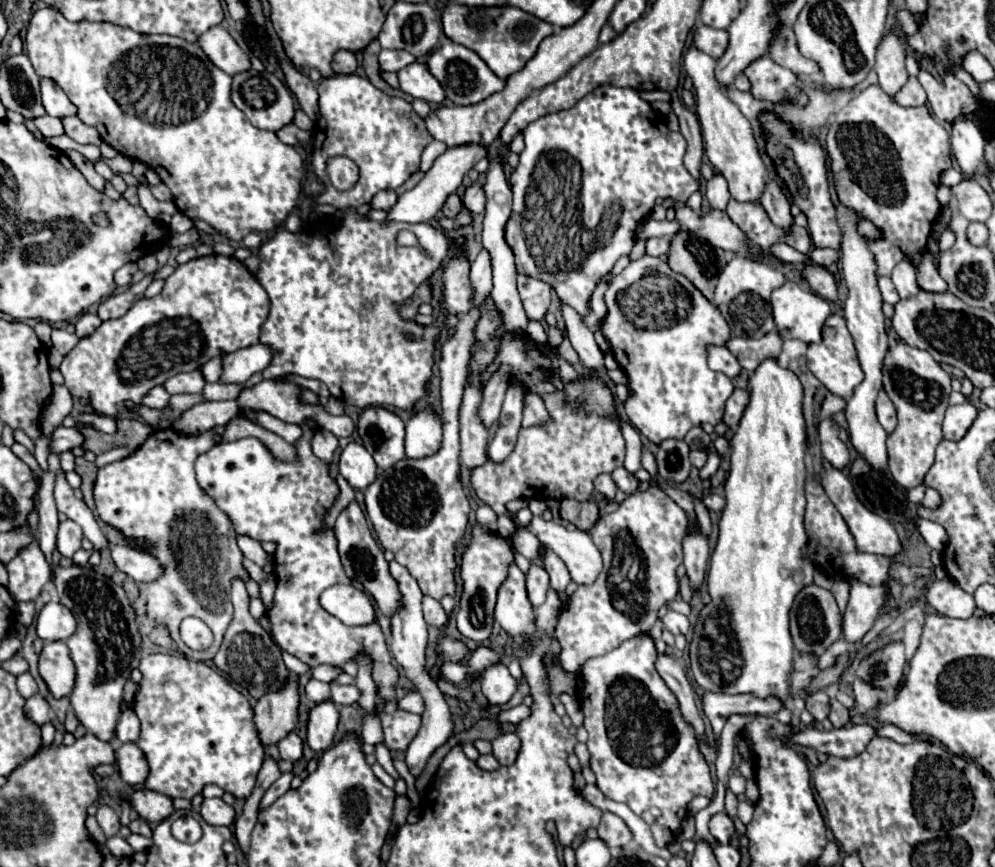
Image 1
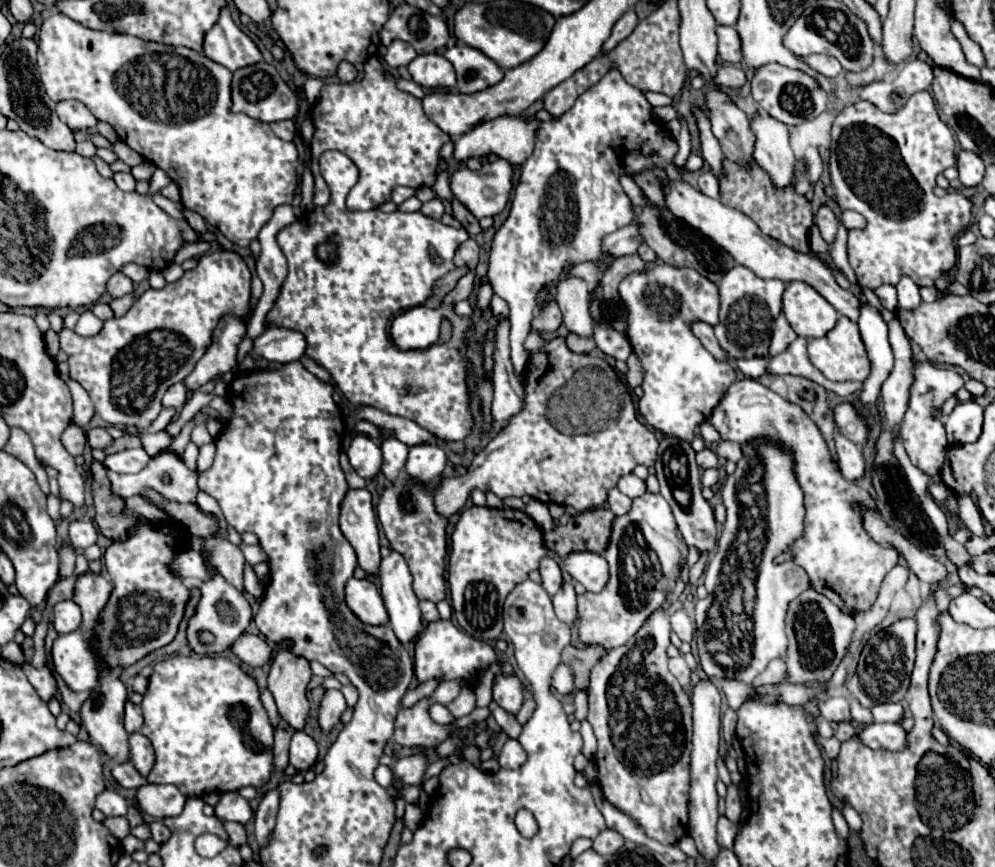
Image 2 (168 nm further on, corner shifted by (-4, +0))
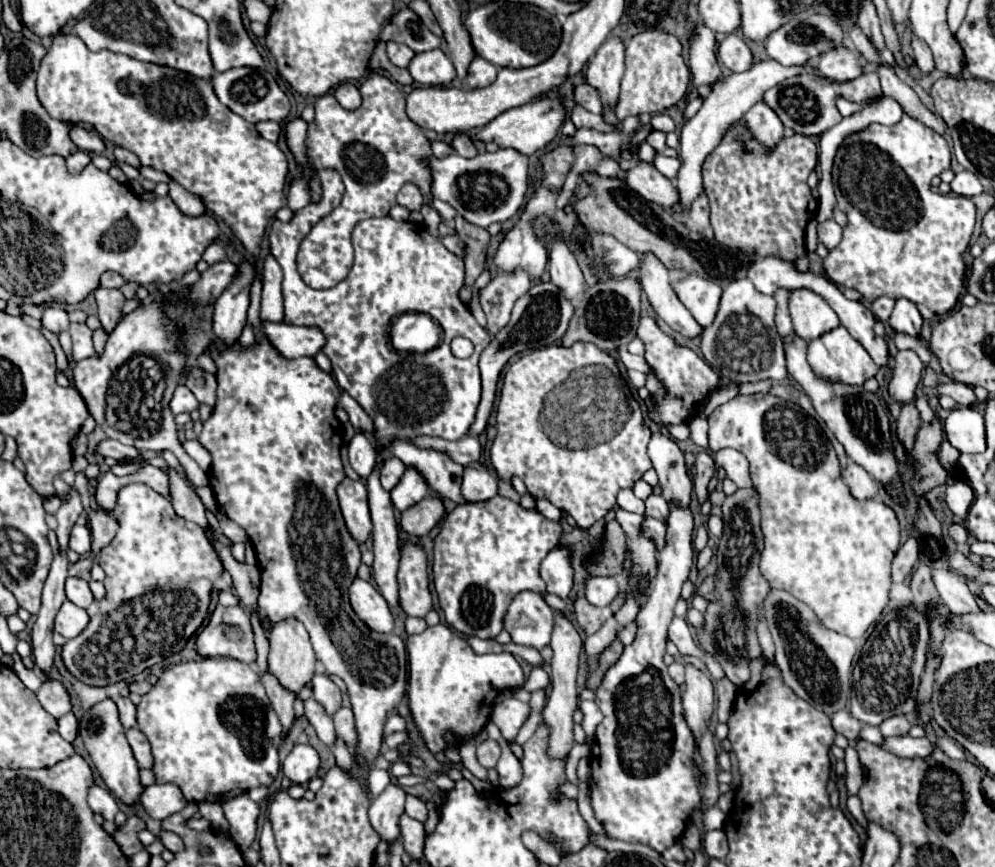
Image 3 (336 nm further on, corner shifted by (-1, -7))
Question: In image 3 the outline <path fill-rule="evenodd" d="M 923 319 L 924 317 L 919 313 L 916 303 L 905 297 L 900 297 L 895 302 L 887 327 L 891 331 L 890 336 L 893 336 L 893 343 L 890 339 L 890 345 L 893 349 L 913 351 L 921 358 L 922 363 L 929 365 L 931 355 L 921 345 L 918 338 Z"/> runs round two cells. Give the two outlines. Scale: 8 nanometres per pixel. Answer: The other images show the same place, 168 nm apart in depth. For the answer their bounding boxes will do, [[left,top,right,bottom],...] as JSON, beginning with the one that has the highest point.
[[887,297,923,337],[890,332,931,365]]

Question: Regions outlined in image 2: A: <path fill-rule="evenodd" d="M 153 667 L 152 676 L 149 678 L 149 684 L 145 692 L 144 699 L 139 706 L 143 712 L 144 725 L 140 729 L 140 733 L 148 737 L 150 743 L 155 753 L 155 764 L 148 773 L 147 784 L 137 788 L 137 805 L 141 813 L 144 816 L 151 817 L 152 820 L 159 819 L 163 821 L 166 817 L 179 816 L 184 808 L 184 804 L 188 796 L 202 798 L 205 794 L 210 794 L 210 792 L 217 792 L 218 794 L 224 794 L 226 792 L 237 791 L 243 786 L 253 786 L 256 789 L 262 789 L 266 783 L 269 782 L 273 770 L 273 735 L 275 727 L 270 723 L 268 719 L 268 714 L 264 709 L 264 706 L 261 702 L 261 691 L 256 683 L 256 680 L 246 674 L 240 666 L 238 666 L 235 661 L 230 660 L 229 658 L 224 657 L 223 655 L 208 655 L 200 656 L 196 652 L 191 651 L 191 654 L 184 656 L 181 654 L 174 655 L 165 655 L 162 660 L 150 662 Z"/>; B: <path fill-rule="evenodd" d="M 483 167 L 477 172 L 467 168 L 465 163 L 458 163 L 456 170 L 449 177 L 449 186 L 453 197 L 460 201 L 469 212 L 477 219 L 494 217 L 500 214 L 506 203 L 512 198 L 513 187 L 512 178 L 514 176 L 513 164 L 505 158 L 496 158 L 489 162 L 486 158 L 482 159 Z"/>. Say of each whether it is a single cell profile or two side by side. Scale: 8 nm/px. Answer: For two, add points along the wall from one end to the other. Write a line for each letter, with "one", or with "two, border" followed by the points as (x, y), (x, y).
A: two, border (147, 783), (172, 783), (187, 796)
B: one

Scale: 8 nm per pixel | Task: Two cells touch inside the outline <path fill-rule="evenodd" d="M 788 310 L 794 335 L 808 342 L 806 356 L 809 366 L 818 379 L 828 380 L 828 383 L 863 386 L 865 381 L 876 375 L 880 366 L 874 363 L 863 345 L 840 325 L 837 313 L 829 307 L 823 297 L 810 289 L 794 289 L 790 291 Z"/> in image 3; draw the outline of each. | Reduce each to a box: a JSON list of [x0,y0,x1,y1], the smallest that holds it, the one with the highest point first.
[[788,289,840,342],[807,325,880,386]]

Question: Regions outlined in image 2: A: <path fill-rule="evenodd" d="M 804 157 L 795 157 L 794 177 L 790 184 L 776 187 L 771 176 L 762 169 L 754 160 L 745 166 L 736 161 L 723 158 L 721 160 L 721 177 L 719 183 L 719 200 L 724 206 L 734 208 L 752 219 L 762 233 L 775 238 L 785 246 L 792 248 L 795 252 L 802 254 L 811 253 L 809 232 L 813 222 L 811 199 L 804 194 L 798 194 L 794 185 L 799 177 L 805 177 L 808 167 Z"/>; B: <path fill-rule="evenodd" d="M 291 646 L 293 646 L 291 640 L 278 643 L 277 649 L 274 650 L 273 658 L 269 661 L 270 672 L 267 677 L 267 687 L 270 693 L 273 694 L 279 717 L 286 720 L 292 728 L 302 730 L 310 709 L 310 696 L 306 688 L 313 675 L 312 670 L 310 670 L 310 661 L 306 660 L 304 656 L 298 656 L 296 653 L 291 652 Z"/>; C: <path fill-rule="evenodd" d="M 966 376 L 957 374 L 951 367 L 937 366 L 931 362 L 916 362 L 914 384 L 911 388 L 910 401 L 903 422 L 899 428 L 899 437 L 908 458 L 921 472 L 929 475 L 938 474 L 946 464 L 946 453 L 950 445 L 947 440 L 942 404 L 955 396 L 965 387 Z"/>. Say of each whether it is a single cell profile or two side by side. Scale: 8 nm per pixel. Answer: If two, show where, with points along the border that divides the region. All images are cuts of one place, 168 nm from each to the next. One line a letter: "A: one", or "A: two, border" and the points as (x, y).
A: one
B: one
C: one

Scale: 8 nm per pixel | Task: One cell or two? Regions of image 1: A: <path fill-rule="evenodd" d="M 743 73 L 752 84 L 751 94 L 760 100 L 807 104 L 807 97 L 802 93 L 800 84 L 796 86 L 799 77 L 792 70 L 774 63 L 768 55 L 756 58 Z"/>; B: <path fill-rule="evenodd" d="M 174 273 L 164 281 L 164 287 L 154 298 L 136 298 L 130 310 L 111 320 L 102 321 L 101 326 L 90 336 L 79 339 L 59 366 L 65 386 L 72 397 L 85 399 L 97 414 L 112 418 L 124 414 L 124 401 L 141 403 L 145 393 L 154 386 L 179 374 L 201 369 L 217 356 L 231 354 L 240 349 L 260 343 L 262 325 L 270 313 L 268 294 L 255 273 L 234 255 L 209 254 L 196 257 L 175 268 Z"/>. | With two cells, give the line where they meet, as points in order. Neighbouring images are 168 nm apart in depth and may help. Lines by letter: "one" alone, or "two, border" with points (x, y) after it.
A: one
B: one

